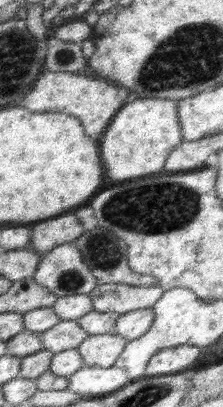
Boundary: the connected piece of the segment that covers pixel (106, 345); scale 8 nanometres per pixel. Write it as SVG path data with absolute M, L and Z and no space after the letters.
M115 333L90 334L75 349L80 353L85 366L110 368L128 343L123 336Z

